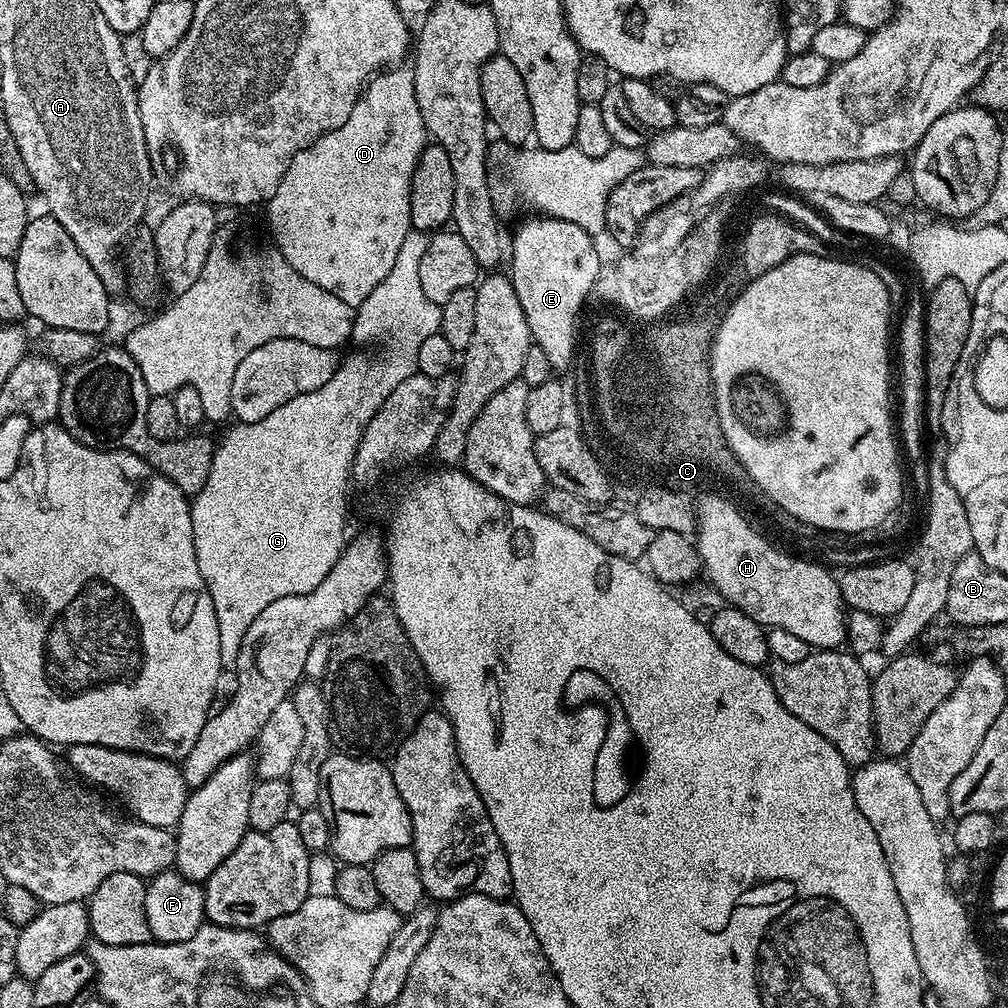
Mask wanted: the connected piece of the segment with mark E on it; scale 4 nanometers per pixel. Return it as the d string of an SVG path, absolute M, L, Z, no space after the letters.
M537 215L516 232L512 240L512 272L510 279L522 302L532 343L550 358L553 370L573 363L577 354L576 319L581 319L583 299L599 276L599 254L593 233L574 226L574 222L553 216Z

